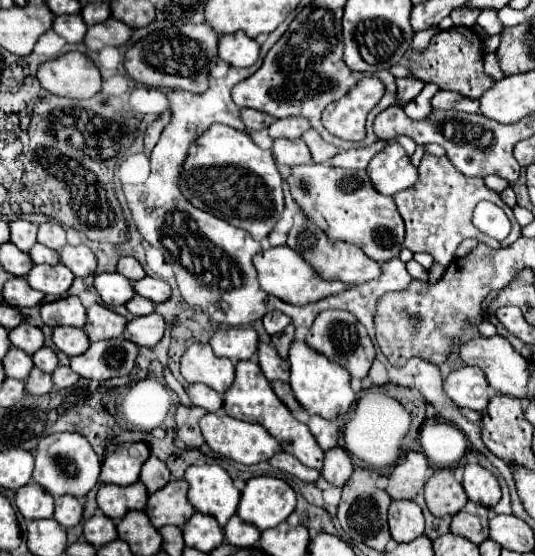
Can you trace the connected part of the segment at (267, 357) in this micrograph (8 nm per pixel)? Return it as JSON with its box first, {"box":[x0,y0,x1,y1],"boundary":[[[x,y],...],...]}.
{"box":[258,343,288,381],"boundary":[[[270,343],[258,345],[258,365],[268,381],[288,381],[288,363],[280,359]]]}

